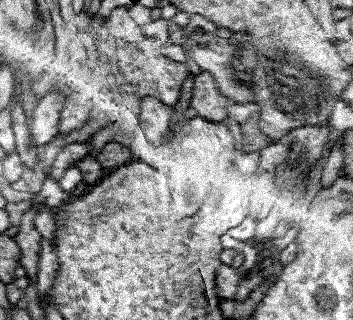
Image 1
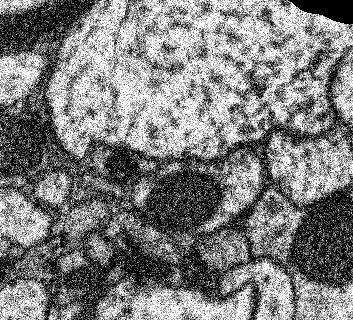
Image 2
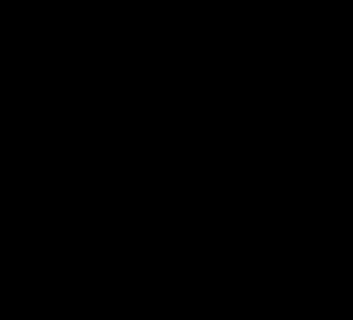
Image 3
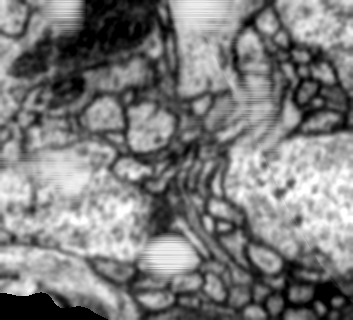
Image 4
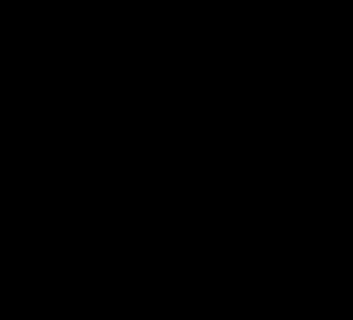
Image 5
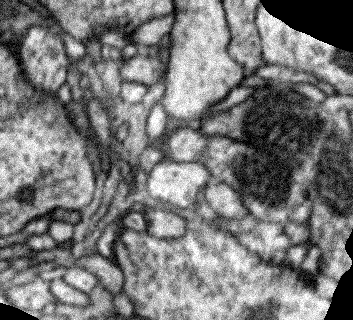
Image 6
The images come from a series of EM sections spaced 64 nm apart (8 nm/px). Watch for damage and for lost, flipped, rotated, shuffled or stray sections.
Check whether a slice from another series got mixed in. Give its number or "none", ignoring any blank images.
2

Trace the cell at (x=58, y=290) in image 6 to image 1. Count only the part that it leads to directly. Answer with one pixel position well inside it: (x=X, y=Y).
(x=2, y=131)

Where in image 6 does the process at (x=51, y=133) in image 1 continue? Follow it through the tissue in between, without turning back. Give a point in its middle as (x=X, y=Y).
(x=79, y=279)

